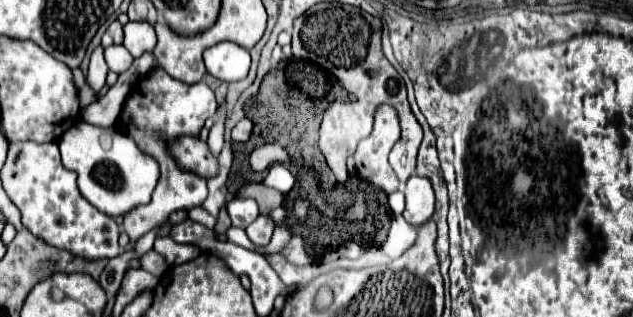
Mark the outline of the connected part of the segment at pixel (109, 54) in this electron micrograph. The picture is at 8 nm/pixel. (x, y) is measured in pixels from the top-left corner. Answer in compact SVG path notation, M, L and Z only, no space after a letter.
M113 45L104 50L104 57L109 70L117 74L125 72L134 61L134 58L125 47L121 46L123 45Z

